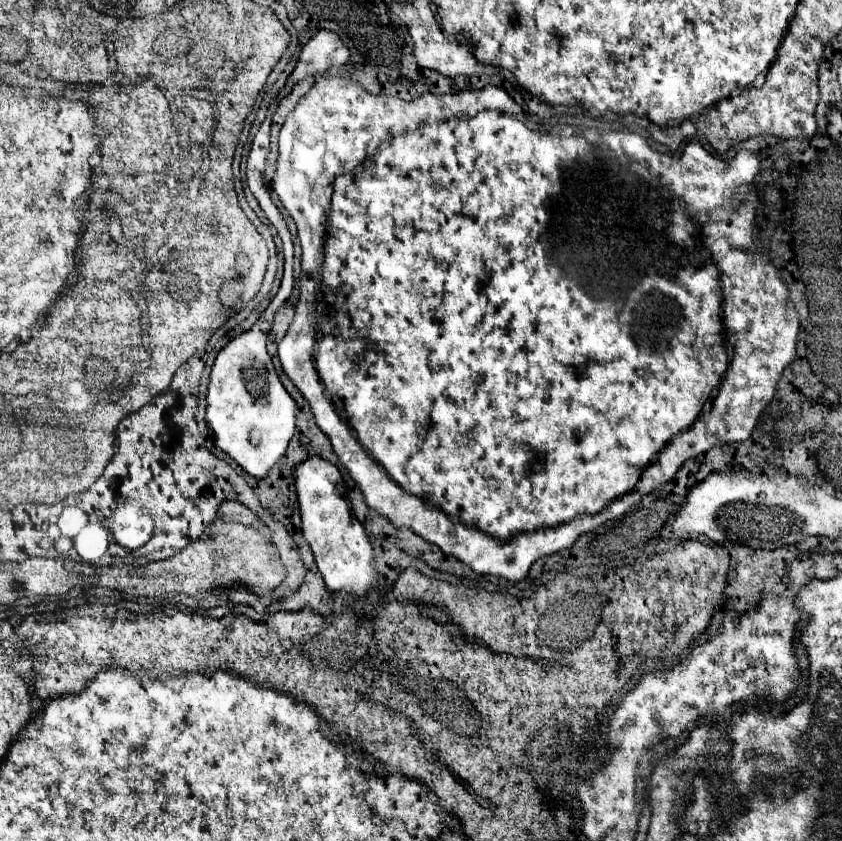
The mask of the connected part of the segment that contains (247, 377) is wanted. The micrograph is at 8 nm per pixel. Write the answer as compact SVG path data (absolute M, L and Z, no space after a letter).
M218 353L206 401L206 423L214 433L214 445L252 477L266 477L294 435L298 411L296 401L278 379L272 357L268 353Z

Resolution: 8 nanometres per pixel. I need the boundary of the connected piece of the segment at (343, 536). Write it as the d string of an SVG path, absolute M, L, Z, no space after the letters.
M310 457L294 467L296 495L302 513L302 533L310 543L314 561L328 585L328 591L346 591L358 599L366 599L368 593L376 593L376 567L372 563L374 551L362 523L352 513L346 485L336 465L322 457Z

